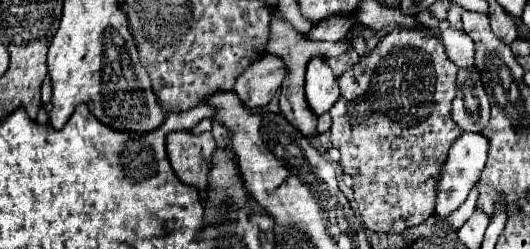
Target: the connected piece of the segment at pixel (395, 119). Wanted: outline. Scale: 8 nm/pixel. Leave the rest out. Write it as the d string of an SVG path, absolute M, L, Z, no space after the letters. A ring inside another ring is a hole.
M398 26L390 30L372 52L360 56L360 62L338 76L340 98L332 106L332 146L340 150L340 166L354 178L354 200L360 216L372 232L404 232L410 226L426 222L434 214L436 178L452 142L462 130L450 118L450 106L456 96L458 68L448 60L444 44L420 28Z

